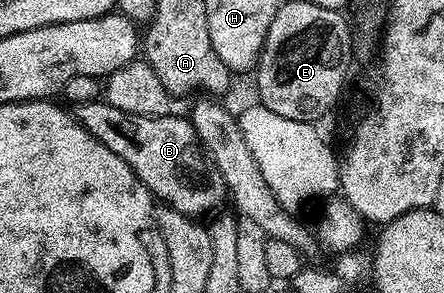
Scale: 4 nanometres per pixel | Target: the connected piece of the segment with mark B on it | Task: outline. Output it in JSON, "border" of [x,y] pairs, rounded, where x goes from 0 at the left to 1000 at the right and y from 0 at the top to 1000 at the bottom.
{"border":[[[232,334],[167,358],[164,392],[194,451],[245,498],[245,512],[255,512],[264,539],[293,567],[304,604],[360,700],[432,744],[457,744],[464,724],[482,727],[495,706],[491,696],[514,679],[498,580],[484,573],[484,556],[457,515],[428,406],[412,399],[410,410],[401,389],[291,389],[282,375],[264,375],[264,362],[243,355]]]}

